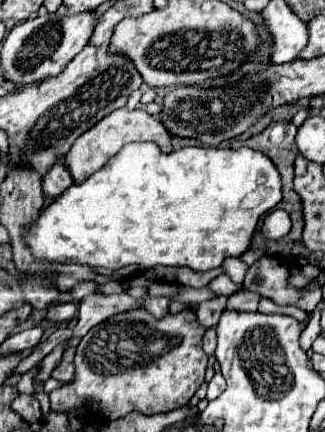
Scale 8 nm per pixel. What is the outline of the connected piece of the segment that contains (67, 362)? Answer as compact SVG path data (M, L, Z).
M67 347L59 365L53 369L53 375L51 375L53 379L59 379L61 383L69 383L73 379L73 371L75 371L73 355L75 355L75 347Z

